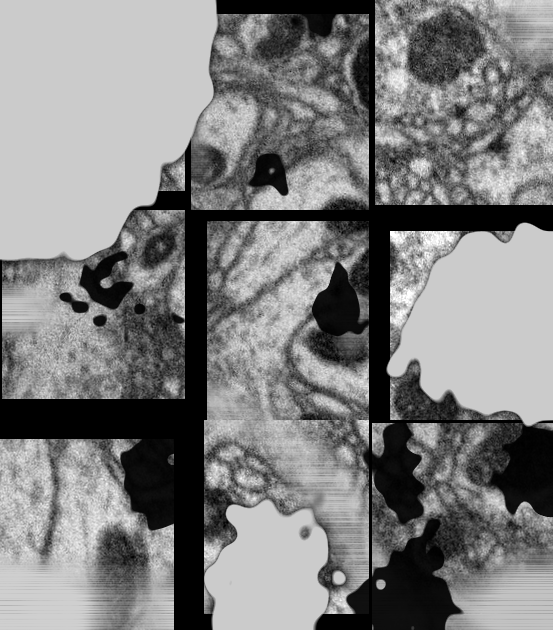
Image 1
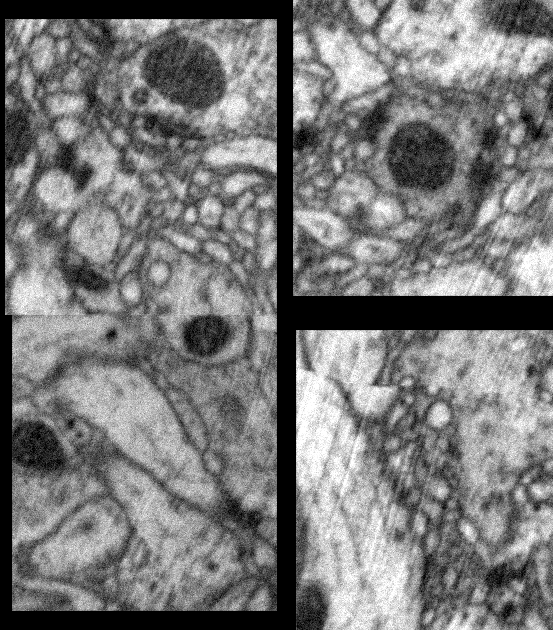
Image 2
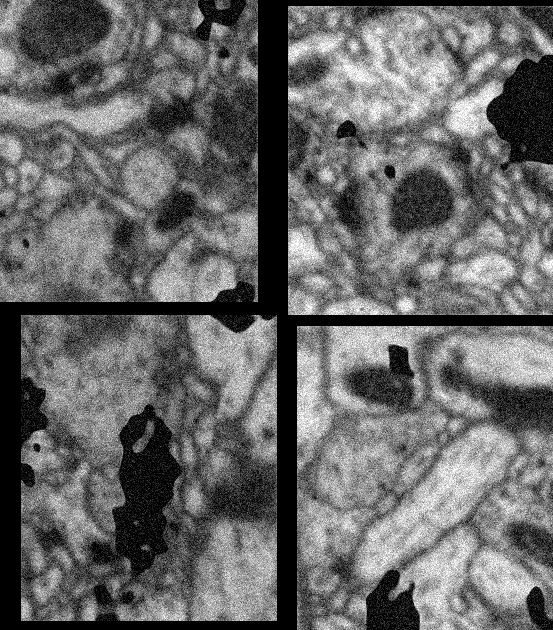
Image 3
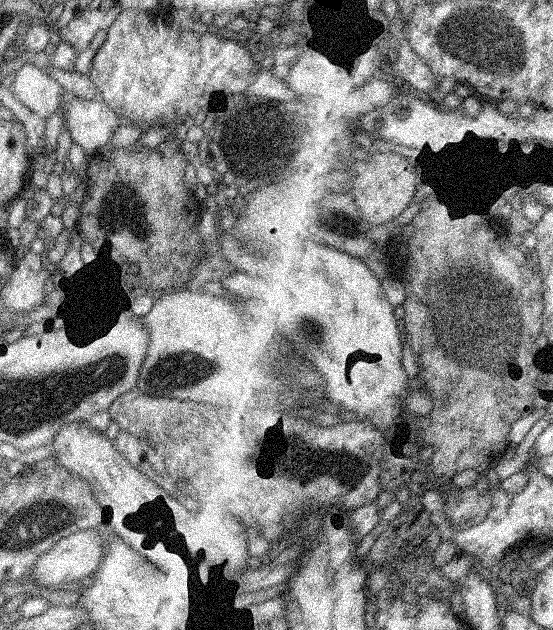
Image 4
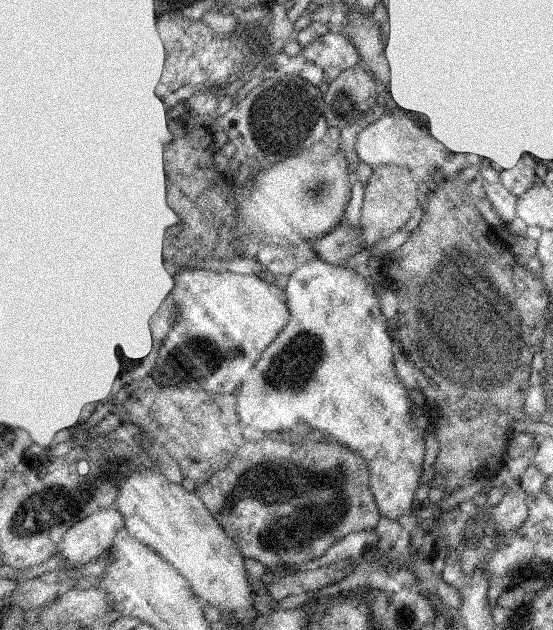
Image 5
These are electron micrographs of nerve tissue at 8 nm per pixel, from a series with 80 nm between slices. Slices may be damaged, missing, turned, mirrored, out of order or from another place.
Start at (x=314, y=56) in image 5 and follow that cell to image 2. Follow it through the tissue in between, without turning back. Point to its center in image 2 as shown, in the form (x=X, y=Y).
(x=41, y=54)

